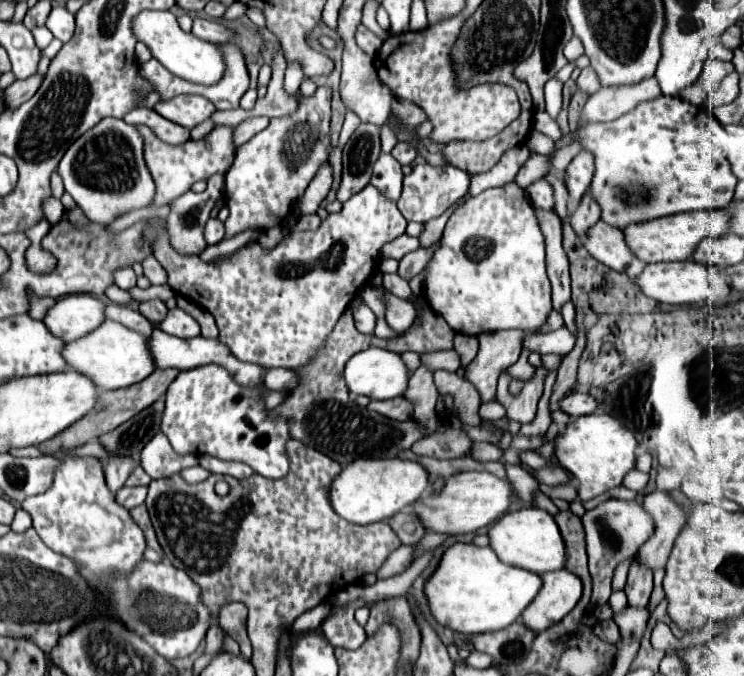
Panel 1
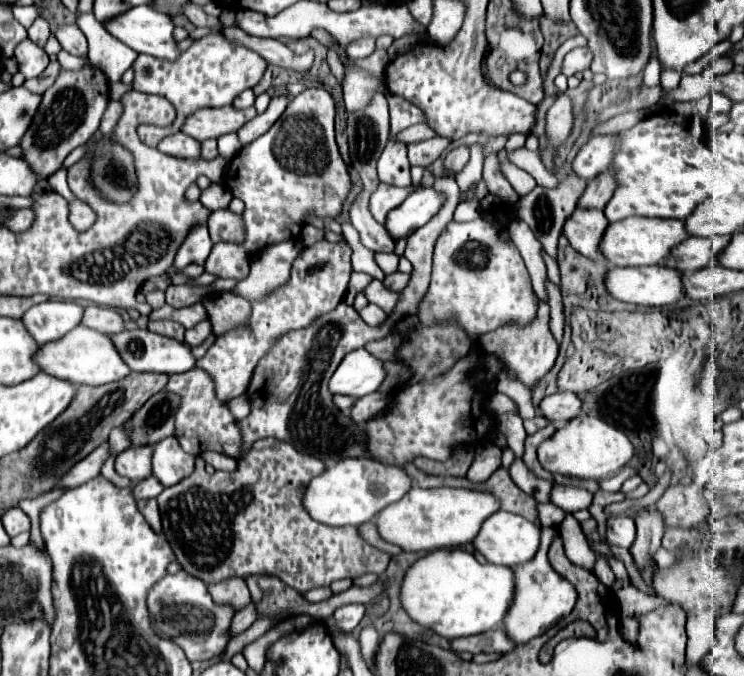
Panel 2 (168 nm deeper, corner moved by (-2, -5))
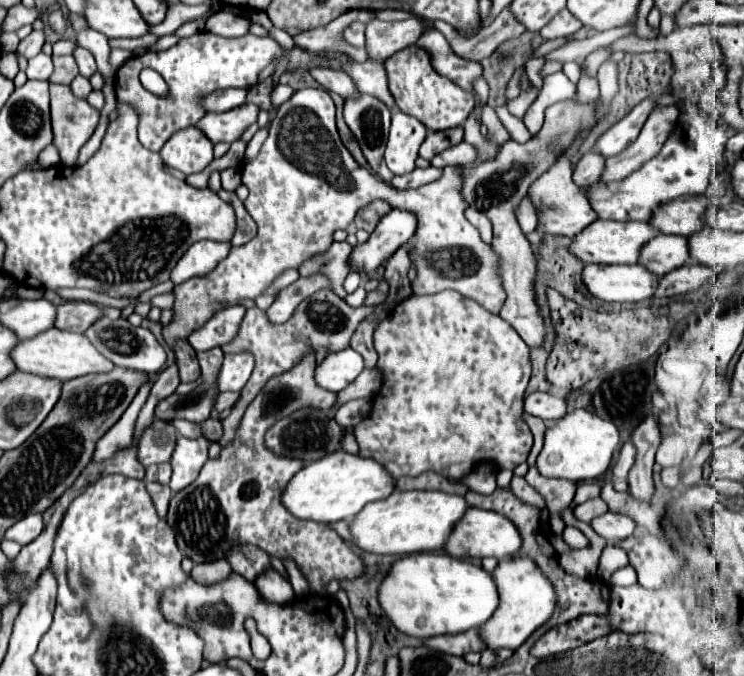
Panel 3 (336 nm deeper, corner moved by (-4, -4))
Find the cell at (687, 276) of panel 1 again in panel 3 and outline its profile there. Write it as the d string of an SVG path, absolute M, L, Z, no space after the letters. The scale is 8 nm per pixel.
M585 265L587 289L609 303L637 303L655 295L657 277L643 265Z

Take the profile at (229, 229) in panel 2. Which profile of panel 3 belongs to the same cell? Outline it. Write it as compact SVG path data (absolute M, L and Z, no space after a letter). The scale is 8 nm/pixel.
M225 189L219 191L219 197L221 197L223 201L227 201L227 203L235 209L235 217L237 217L237 227L235 227L235 233L233 233L233 237L231 237L229 243L231 243L231 245L243 245L243 243L251 241L251 239L257 235L257 225L255 225L255 221L251 219L251 215L247 213L245 205L237 199L235 193L229 193L229 191L225 191Z

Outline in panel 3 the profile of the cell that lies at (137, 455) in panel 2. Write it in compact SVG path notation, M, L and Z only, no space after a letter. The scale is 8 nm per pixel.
M155 421L139 439L137 443L137 459L143 467L157 465L169 461L173 449L175 449L177 431L173 425L165 421Z

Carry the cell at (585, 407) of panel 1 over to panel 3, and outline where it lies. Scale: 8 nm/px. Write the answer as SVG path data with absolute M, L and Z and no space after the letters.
M531 393L525 399L525 411L545 421L557 421L567 413L567 401L551 393Z

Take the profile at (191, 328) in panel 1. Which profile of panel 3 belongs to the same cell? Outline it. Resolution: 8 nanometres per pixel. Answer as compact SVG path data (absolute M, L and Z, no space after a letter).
M227 307L217 311L203 327L199 327L199 331L193 331L189 335L189 343L195 351L207 351L229 343L235 337L243 315L245 307Z

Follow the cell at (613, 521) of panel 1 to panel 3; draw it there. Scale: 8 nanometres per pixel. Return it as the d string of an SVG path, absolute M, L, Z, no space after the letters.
M607 511L605 515L597 517L591 521L591 527L595 529L597 535L601 535L607 541L623 541L633 535L635 531L635 521L623 513L613 513Z

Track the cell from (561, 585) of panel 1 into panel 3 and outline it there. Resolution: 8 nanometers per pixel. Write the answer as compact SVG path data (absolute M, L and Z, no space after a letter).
M525 555L501 559L493 571L493 579L499 591L499 607L491 615L491 619L481 627L481 637L491 649L507 647L515 651L527 641L527 637L537 627L541 627L553 617L553 611L557 607L557 593L549 577L541 573L539 565L535 565L535 561L531 561L531 557Z

